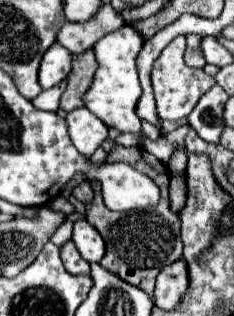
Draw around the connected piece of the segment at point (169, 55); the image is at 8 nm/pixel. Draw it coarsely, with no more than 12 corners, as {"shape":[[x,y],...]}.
{"shape":[[175,37],[153,63],[157,115],[187,119],[215,85]]}

